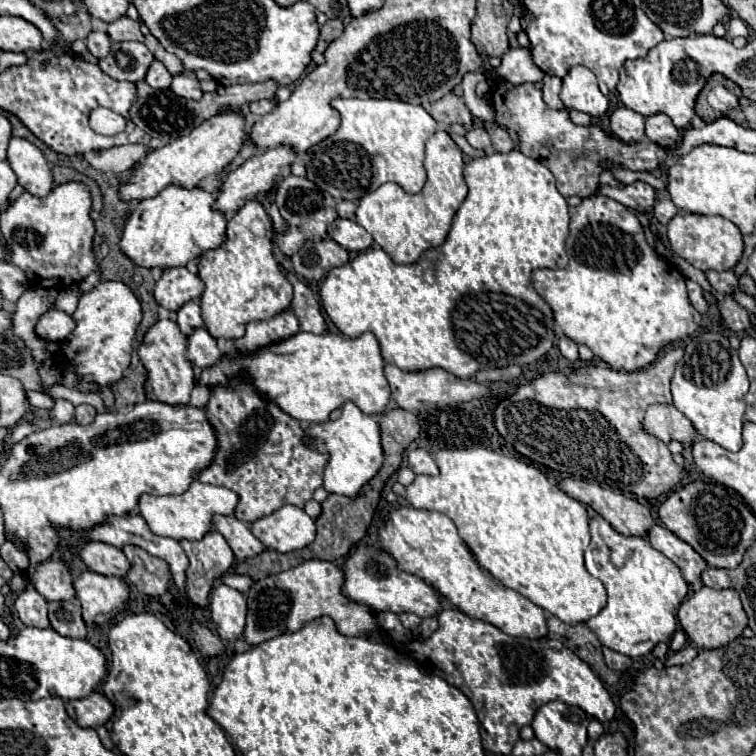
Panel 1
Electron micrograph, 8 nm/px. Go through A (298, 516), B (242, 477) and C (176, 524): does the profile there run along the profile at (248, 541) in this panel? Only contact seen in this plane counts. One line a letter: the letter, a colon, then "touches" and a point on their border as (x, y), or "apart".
A: touches (257, 537)
B: touches (240, 520)
C: touches (219, 514)

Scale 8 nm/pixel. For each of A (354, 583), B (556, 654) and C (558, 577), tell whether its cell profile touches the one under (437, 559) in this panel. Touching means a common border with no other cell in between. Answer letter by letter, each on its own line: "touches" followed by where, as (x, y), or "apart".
A: touches (408, 572)
B: touches (495, 626)
C: touches (476, 560)

